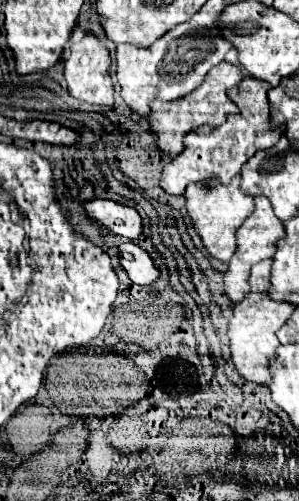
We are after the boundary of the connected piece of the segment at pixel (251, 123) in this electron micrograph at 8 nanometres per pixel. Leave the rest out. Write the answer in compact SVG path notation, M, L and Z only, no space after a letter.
M246 75L240 87L232 89L228 95L230 99L240 107L238 115L230 115L224 125L218 127L196 127L192 129L184 145L186 149L170 161L164 171L160 185L170 195L182 195L188 183L208 183L212 179L220 179L224 183L230 183L232 177L236 177L242 169L242 165L258 151L268 149L278 143L280 131L272 129L270 123L270 103L268 103L268 83L262 79L254 79L252 75Z

